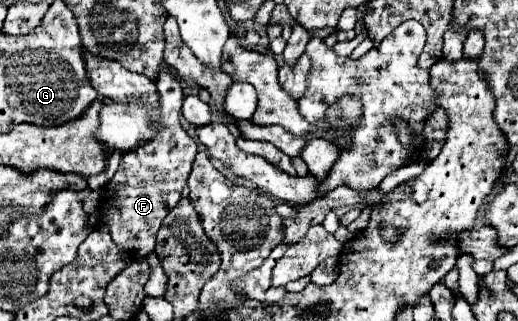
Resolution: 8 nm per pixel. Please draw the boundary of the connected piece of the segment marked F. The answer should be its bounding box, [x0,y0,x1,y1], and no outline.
[100,62,198,256]

